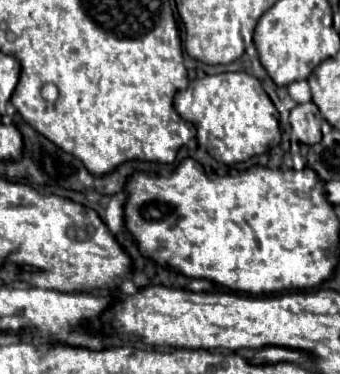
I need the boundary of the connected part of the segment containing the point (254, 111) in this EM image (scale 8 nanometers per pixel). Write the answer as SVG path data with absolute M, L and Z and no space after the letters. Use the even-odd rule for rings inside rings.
M224 72L192 80L186 90L180 90L174 96L174 108L184 120L194 124L197 129L198 145L223 164L246 162L252 156L262 154L270 146L280 142L280 128L278 118L276 118L279 116L278 110L268 98L268 94L262 90L262 84L258 82L258 78L246 72Z

